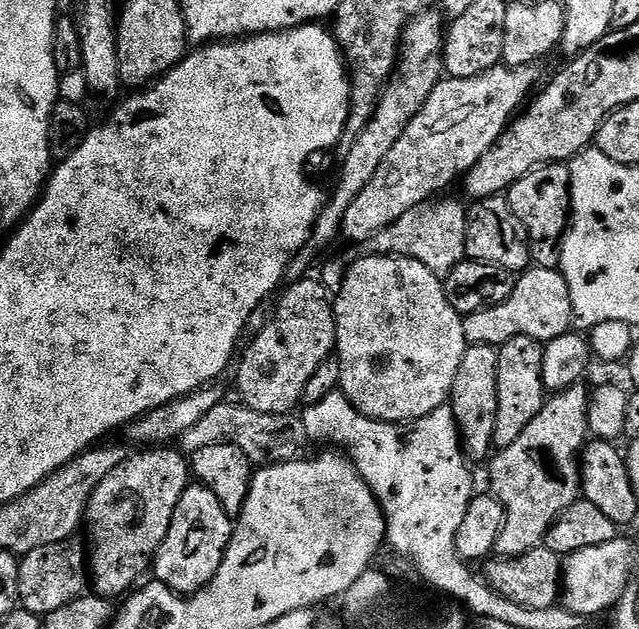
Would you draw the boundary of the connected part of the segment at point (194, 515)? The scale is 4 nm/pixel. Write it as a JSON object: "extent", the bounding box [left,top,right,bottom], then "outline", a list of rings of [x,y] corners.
{"extent":[162,484,236,584],"outline":[[[192,484],[181,496],[177,512],[173,512],[173,524],[163,542],[162,553],[171,557],[175,570],[183,578],[194,584],[206,584],[221,568],[231,538],[235,534],[236,523],[227,515],[223,502],[207,486]]]}

